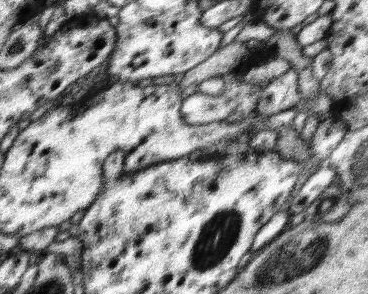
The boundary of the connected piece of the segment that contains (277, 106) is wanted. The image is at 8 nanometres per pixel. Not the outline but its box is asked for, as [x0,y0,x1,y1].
[257,68,301,115]

